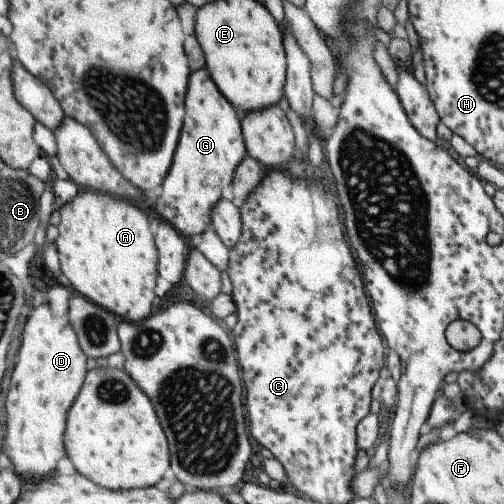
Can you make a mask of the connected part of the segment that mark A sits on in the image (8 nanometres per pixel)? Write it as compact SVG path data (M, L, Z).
M89 189L81 190L79 196L61 208L60 232L56 238L60 253L62 273L71 280L70 290L74 294L85 296L91 302L115 314L122 321L143 322L151 317L157 288L157 264L159 250L155 246L155 236L151 232L151 222L145 210L132 202L122 200L111 194L103 194Z

